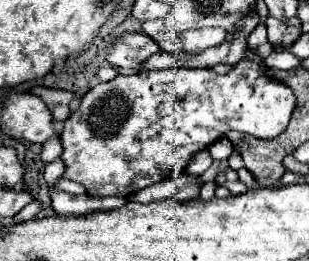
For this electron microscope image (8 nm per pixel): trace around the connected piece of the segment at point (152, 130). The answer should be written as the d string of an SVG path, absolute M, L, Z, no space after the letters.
M249 60L237 62L223 76L217 76L207 68L167 68L141 70L137 74L119 74L111 82L93 86L81 98L79 108L67 118L61 132L61 158L65 162L63 178L83 184L89 196L125 198L145 188L147 184L173 178L177 174L175 168L185 168L195 152L209 148L227 130L239 130L257 138L279 136L287 128L293 108L293 90L281 82L273 82L267 76L265 64L255 64Z

